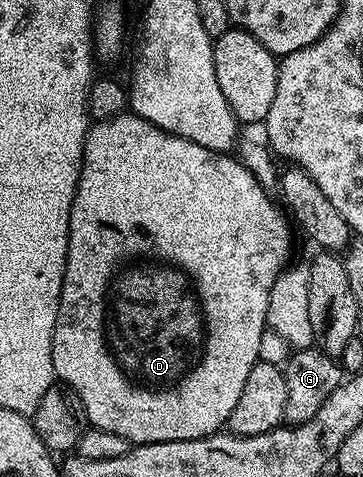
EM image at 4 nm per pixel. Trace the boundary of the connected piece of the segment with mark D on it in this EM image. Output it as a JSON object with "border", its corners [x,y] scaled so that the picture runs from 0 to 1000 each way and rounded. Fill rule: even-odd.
{"border":[[[361,237],[317,241],[303,252],[245,264],[242,285],[231,289],[231,344],[193,438],[185,574],[193,579],[196,600],[201,593],[204,600],[220,602],[231,593],[234,618],[223,627],[198,627],[190,635],[185,629],[165,637],[143,709],[143,776],[152,792],[182,807],[185,818],[215,839],[229,876],[242,876],[240,885],[251,893],[292,908],[325,908],[325,916],[350,920],[355,931],[512,925],[559,912],[598,910],[625,889],[645,849],[656,845],[667,807],[678,803],[689,774],[700,774],[711,759],[711,723],[733,688],[736,631],[747,602],[796,549],[796,461],[766,432],[763,419],[747,417],[749,409],[711,384],[689,354],[672,350],[658,331],[636,333],[639,329],[636,323],[581,317],[488,283],[471,283],[391,243]],[[419,535],[499,560],[529,583],[529,602],[438,602],[435,595],[419,593]],[[298,543],[309,551],[331,543],[333,556],[342,558],[331,568],[331,593],[342,604],[331,610],[331,637],[309,652],[311,669],[298,669],[284,635],[287,600],[298,593]]]}

